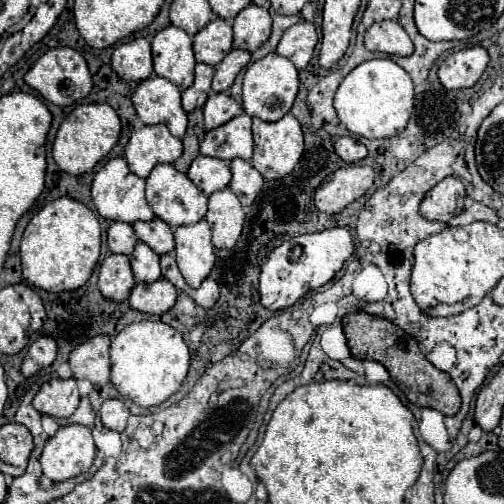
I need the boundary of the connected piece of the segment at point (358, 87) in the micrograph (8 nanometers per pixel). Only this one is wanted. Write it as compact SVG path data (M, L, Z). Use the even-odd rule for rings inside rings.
M376 58L356 66L338 86L334 108L348 132L364 138L392 138L406 128L414 108L414 84L396 62L390 58Z

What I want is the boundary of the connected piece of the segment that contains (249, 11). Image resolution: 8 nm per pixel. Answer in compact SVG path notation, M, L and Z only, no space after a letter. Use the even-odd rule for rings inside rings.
M250 4L234 18L234 46L248 52L260 48L270 36L272 18L266 8Z

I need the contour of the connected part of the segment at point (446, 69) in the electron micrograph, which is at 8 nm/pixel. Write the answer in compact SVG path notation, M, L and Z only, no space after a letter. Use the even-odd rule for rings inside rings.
M482 46L454 52L440 64L438 76L442 86L448 90L474 86L482 76L482 72L486 70L488 60L490 60L488 52Z

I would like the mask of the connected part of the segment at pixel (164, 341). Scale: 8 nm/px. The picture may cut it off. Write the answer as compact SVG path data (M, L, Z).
M142 320L128 324L110 344L110 382L114 388L134 400L138 406L156 406L170 398L188 374L190 352L182 334L160 320Z

